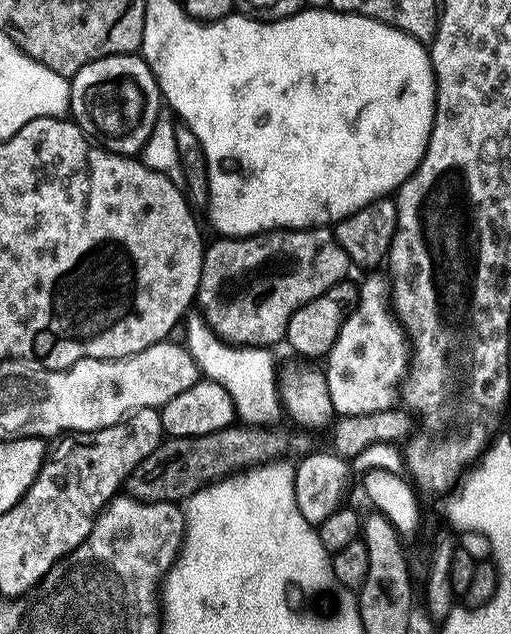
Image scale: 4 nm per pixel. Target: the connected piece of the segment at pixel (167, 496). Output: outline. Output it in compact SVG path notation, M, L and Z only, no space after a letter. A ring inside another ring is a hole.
M244 424L223 428L205 436L178 436L165 439L131 475L126 485L127 495L142 502L175 504L201 492L208 485L251 469L271 465L288 452L292 440L280 426Z

